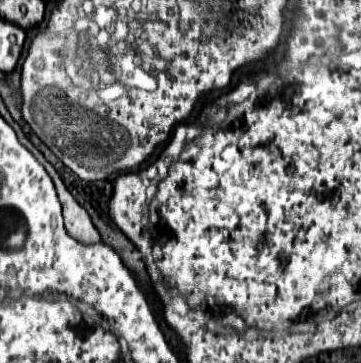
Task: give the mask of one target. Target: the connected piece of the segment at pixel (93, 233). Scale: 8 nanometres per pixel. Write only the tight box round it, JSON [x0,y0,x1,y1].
[51,169,99,243]

